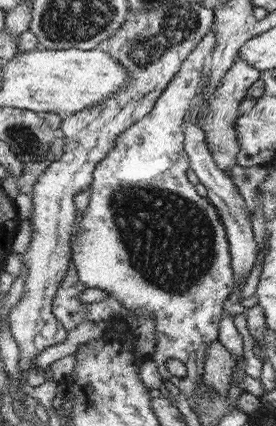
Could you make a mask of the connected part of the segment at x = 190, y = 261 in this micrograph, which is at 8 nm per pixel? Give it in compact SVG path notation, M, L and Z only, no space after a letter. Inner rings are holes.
M215 31L207 33L195 46L194 52L188 55L151 113L128 129L107 158L99 163L90 186L89 204L78 218L71 244L71 262L81 283L87 288L106 291L138 316L154 319L157 345L151 359L156 363L162 380L177 386L188 402L197 394L197 386L203 378L208 347L219 340L220 321L227 314L224 302L230 298L235 286L235 273L230 266L231 252L228 252L230 242L226 242L227 232L218 220L219 212L206 197L196 194L194 184L186 178L190 156L184 152L186 132L182 132L200 76L205 72L217 44ZM169 358L176 358L186 366L186 376L171 376L166 367Z

